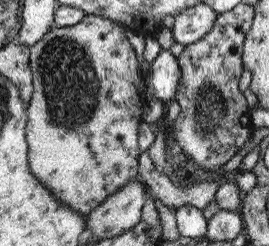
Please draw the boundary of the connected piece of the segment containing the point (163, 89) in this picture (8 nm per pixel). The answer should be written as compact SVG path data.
M161 49L149 65L151 71L150 86L157 99L174 104L174 94L180 84L180 66L178 58L167 49Z

